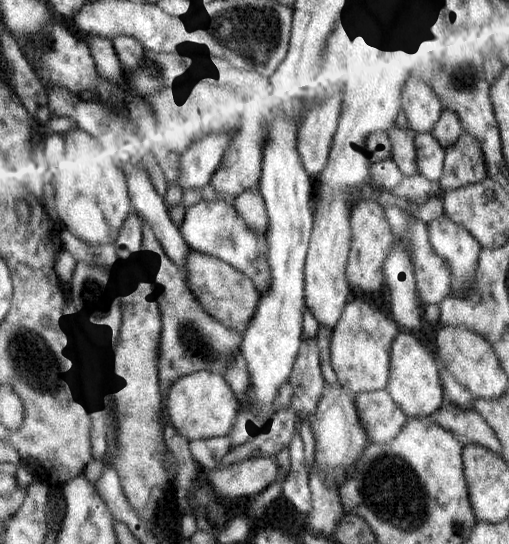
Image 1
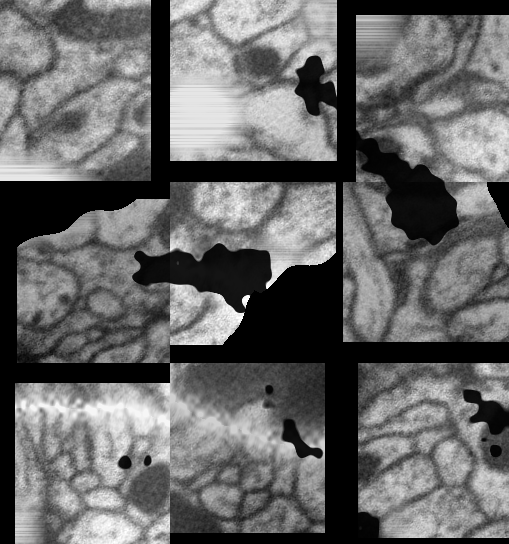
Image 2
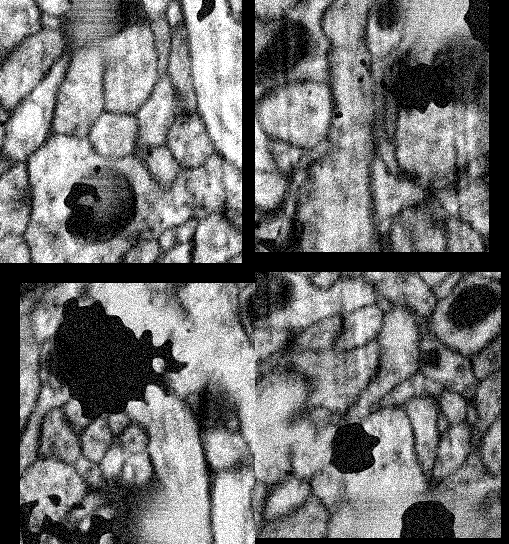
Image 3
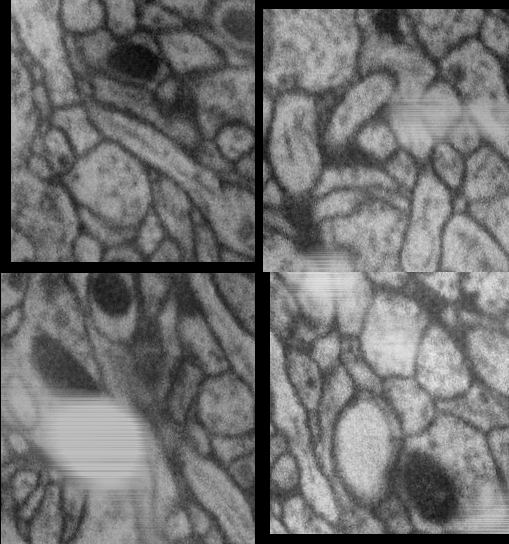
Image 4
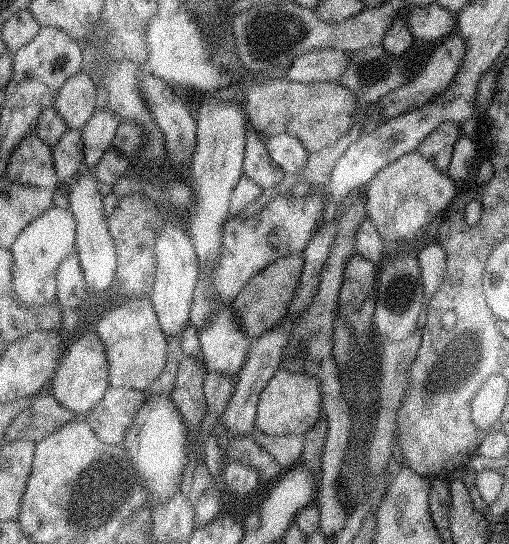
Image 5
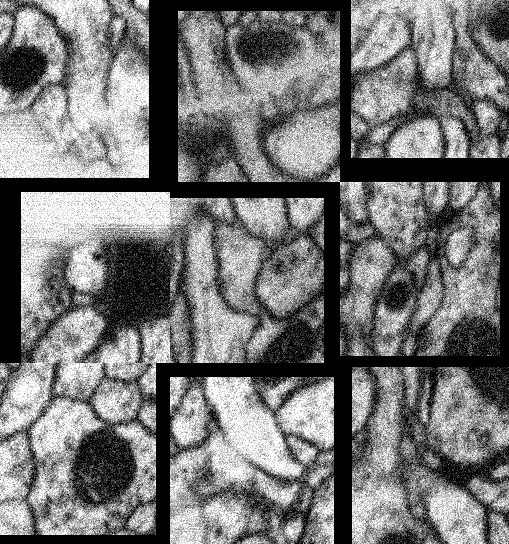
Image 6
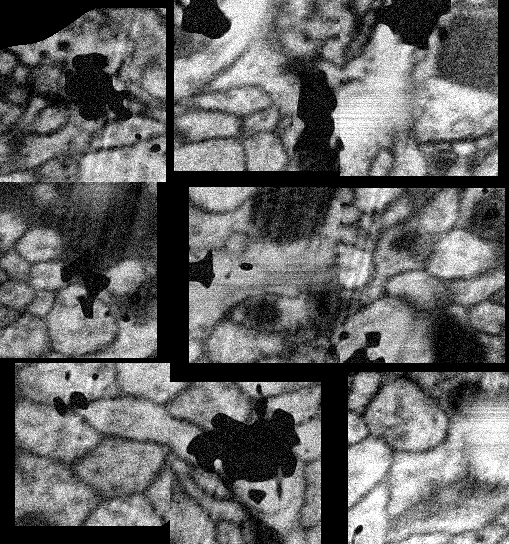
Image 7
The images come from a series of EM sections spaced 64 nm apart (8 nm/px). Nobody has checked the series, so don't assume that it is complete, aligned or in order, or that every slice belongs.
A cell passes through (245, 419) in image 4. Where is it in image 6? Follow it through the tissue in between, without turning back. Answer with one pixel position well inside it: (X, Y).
(325, 413)

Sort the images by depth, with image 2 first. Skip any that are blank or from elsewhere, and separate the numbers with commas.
2, 7, 6, 3, 1, 5, 4

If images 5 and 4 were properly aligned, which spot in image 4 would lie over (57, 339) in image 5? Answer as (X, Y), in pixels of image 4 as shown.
(466, 328)

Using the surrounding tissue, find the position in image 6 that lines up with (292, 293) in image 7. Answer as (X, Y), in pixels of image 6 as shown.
(401, 335)

